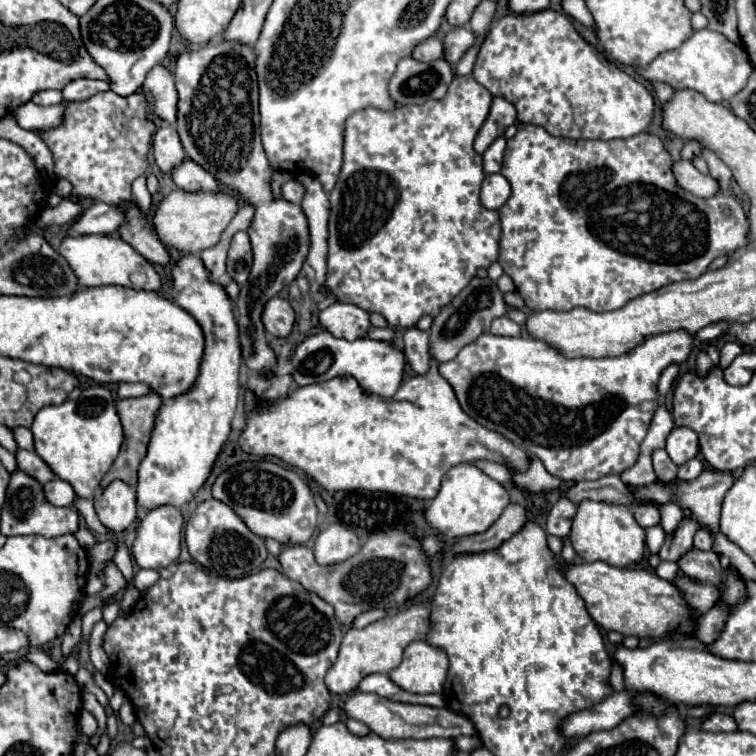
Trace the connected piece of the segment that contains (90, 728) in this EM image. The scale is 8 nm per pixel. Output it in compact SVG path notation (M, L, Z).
M82 710L80 712L80 720L78 720L78 726L80 726L80 732L84 734L84 736L92 736L94 732L96 732L96 718L88 712L88 710Z

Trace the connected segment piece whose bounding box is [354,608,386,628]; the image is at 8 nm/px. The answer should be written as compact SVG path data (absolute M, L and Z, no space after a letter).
M372 608L372 610L368 610L368 612L360 614L360 616L354 620L354 628L364 628L364 626L368 626L368 624L376 622L376 620L382 620L384 616L386 616L386 612L384 612L384 610Z

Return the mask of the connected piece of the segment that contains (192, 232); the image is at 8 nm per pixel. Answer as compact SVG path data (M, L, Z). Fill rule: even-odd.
M174 190L156 206L152 224L162 244L172 246L184 254L200 254L202 250L218 244L220 234L224 232L236 210L238 210L236 200L222 192L206 194L206 192Z

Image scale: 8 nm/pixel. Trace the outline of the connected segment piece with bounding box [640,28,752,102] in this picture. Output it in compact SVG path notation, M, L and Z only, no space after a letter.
M704 28L694 32L680 48L660 54L648 68L640 70L640 76L646 80L666 82L672 88L692 88L704 94L710 102L724 102L746 86L750 72L752 64L744 48L728 42L722 34Z

